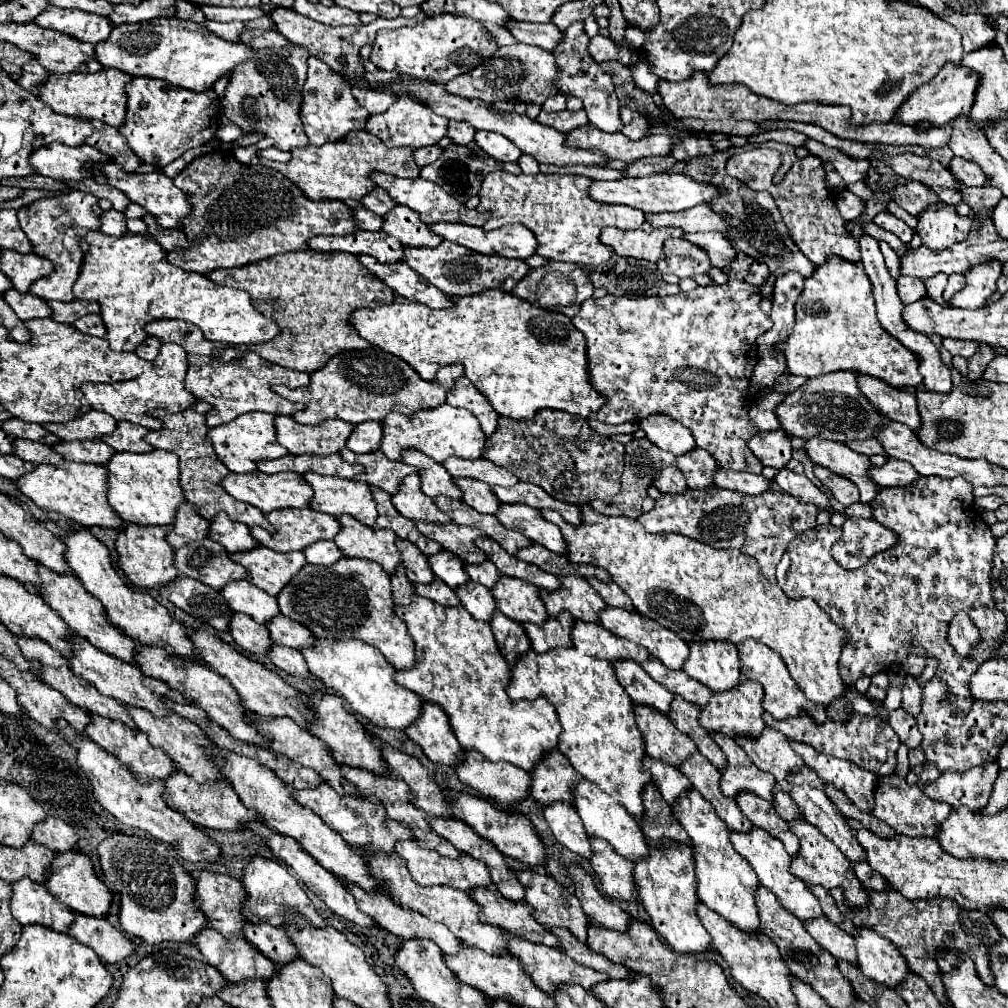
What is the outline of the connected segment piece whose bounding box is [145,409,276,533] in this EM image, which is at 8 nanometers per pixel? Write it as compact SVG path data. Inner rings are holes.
M187 409L183 413L161 413L159 419L163 421L163 429L161 431L149 431L147 433L147 441L155 447L155 449L165 449L171 451L175 455L179 455L179 467L181 467L181 487L185 491L185 497L189 503L197 505L199 513L205 519L213 519L219 511L225 511L231 519L245 523L245 525L259 525L269 531L275 533L275 528L265 519L265 513L257 511L257 507L245 505L237 499L233 499L229 493L225 493L225 489L221 487L221 479L225 479L229 475L229 469L217 459L217 453L213 451L213 445L207 439L207 431L209 427L205 425L205 414Z

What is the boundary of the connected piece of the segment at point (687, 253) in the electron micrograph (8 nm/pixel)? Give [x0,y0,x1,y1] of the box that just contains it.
[657,239,711,277]

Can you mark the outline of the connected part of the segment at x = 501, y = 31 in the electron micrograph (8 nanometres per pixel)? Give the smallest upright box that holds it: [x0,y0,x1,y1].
[481,23,518,46]

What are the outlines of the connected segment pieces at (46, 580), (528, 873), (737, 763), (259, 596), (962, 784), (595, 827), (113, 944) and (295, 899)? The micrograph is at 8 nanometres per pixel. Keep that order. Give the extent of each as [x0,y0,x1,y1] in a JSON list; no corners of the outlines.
[[37,563,135,663],[513,869,589,941],[715,735,773,803],[221,579,281,625],[925,763,997,811],[573,779,649,863],[69,913,133,963],[241,857,325,927]]

